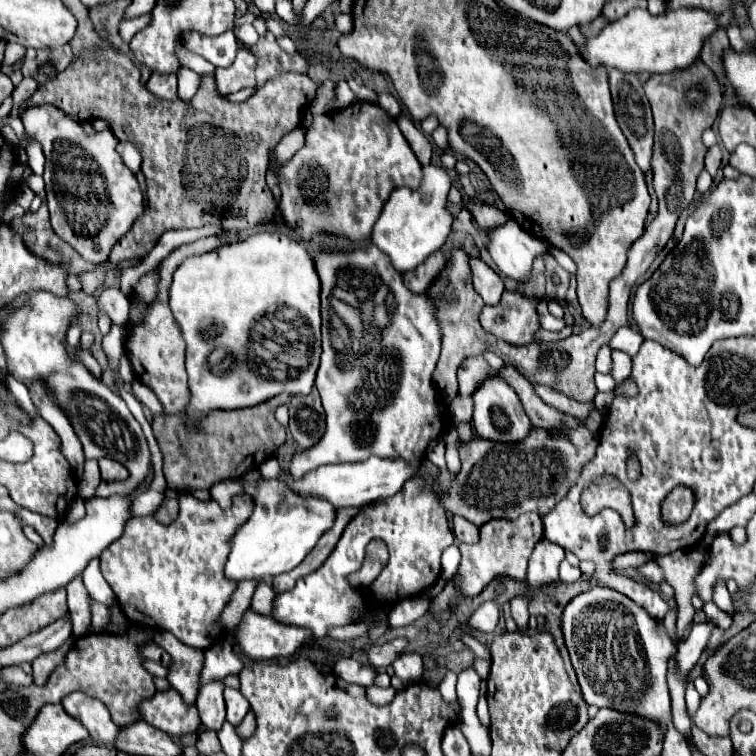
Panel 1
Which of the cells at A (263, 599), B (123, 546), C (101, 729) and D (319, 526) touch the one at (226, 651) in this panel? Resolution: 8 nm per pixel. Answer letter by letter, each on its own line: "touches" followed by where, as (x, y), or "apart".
A: apart
B: touches (212, 645)
C: apart
D: apart

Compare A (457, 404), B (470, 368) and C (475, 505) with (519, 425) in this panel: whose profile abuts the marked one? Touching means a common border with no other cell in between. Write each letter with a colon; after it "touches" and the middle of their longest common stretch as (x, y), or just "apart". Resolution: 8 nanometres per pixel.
A: touches (472, 409)
B: touches (481, 382)
C: touches (502, 441)

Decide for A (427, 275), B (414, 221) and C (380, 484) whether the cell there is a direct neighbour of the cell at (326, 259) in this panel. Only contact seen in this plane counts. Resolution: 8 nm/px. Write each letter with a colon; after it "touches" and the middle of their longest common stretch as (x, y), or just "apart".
A: touches (409, 288)
B: touches (387, 257)
C: touches (347, 462)

